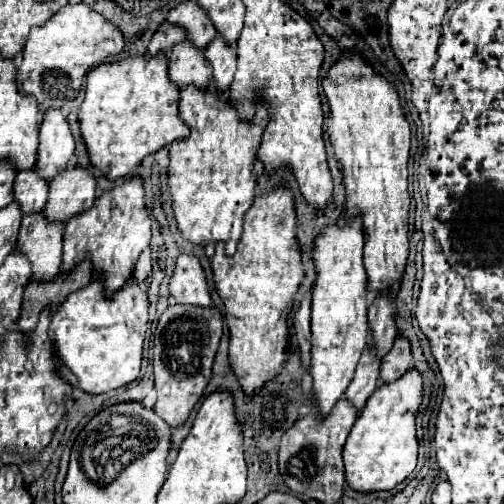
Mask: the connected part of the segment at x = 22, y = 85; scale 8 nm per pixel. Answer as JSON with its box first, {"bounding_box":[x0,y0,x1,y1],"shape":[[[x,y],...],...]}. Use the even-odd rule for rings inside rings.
{"bounding_box":[17,3,125,111],"shape":[[[85,3],[65,5],[41,27],[31,29],[17,71],[17,87],[23,93],[35,95],[41,111],[45,107],[63,107],[67,99],[79,95],[83,77],[101,61],[115,57],[123,45],[125,35],[105,15]]]}

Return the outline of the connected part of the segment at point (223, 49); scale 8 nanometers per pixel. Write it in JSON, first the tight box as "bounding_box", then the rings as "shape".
{"bounding_box":[207,33,237,91],"shape":[[[219,33],[215,35],[215,39],[209,43],[207,47],[207,59],[213,65],[213,79],[215,79],[215,89],[219,91],[227,91],[231,81],[233,81],[233,73],[235,73],[235,63],[237,63],[237,55],[235,55],[235,47],[231,47],[231,43],[227,43]]]}

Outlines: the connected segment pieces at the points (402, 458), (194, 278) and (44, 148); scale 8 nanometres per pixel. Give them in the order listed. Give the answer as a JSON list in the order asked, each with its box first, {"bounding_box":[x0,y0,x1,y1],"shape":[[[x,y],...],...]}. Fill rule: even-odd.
[{"bounding_box":[343,369,423,491],"shape":[[[409,369],[393,383],[381,383],[361,409],[343,447],[345,479],[355,491],[393,489],[407,479],[417,465],[415,419],[423,401],[423,375]]]},{"bounding_box":[169,253,211,307],"shape":[[[193,253],[179,255],[169,291],[177,303],[191,303],[191,305],[201,305],[201,307],[211,305],[205,271]]]},{"bounding_box":[37,109,75,179],"shape":[[[45,109],[39,127],[37,167],[45,179],[53,179],[59,169],[65,169],[75,153],[75,137],[61,109]]]}]

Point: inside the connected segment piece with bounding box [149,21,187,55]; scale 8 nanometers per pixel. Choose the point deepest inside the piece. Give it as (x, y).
(166, 35)

